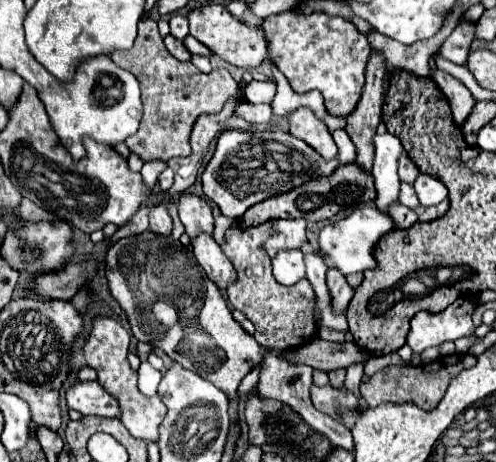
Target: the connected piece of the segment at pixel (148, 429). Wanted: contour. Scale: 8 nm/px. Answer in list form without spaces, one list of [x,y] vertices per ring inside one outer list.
[[[96,315],[92,321],[92,331],[82,347],[82,355],[88,363],[88,367],[92,367],[98,375],[98,385],[108,391],[112,397],[116,397],[118,405],[120,405],[120,421],[122,425],[138,439],[144,441],[158,441],[158,425],[166,415],[166,405],[160,401],[160,397],[146,397],[140,389],[138,389],[138,373],[136,369],[130,367],[126,355],[128,355],[128,347],[130,347],[130,335],[128,331],[114,319],[104,317],[104,315]]]

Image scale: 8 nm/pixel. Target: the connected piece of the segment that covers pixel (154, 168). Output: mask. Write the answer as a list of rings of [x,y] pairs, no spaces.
[[[150,161],[150,163],[144,163],[144,167],[142,167],[142,171],[140,171],[144,185],[152,189],[154,183],[156,183],[156,179],[158,179],[158,175],[160,175],[166,167],[168,167],[168,165],[162,163],[162,161]]]

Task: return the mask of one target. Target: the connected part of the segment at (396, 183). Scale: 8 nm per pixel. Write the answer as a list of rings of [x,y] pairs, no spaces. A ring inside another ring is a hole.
[[[384,133],[374,137],[376,145],[376,155],[374,155],[374,187],[376,187],[376,207],[384,213],[390,215],[390,207],[398,203],[398,189],[400,189],[400,179],[396,173],[398,167],[398,157],[404,153],[402,143],[398,137]]]

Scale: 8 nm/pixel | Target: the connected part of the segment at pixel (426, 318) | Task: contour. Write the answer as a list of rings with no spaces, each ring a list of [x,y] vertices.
[[[456,299],[440,313],[420,311],[412,317],[408,345],[414,353],[422,353],[428,347],[442,345],[444,341],[456,341],[474,333],[472,323],[474,303],[470,299]]]

